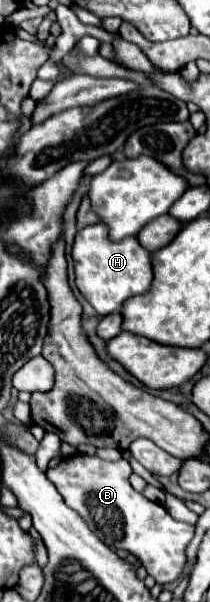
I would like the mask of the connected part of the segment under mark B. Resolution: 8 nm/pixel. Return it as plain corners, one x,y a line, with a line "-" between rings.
84,454
62,458
56,468
46,472
64,502
84,518
88,528
106,546
112,550
126,550
136,556
156,584
164,586
180,578
186,566
186,548
194,538
194,526
174,520
164,506
150,502
136,492
128,482
130,474
132,466
128,460
106,462
98,456

